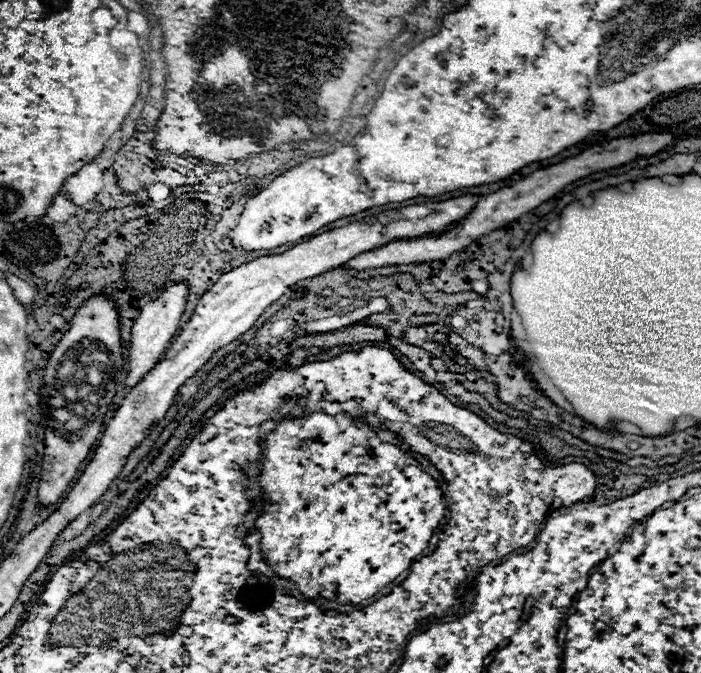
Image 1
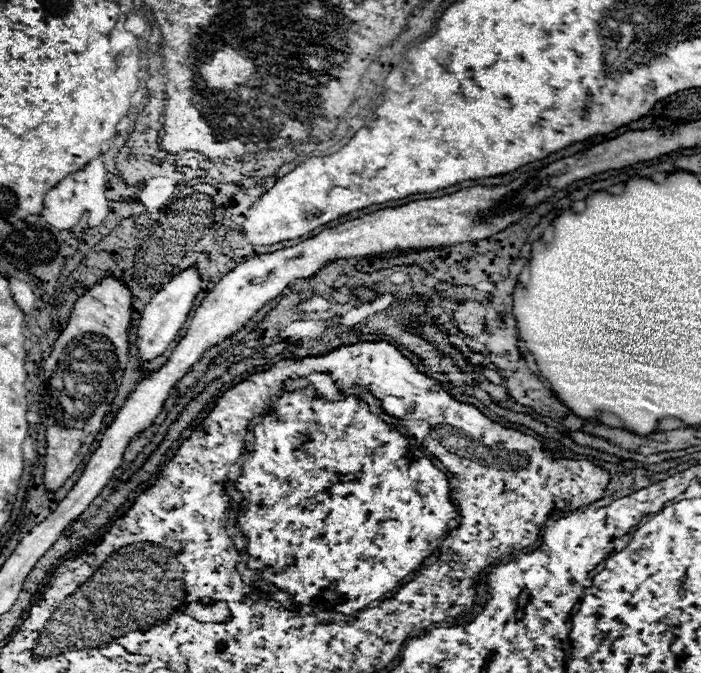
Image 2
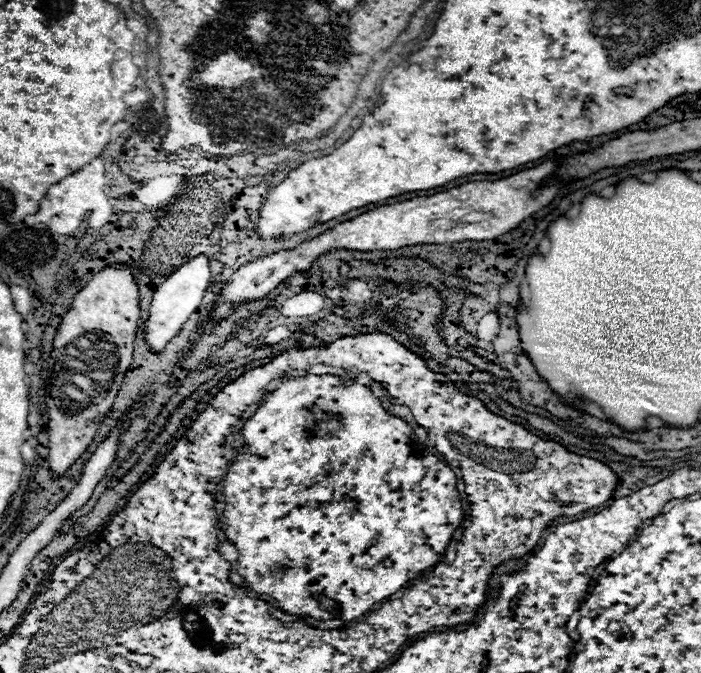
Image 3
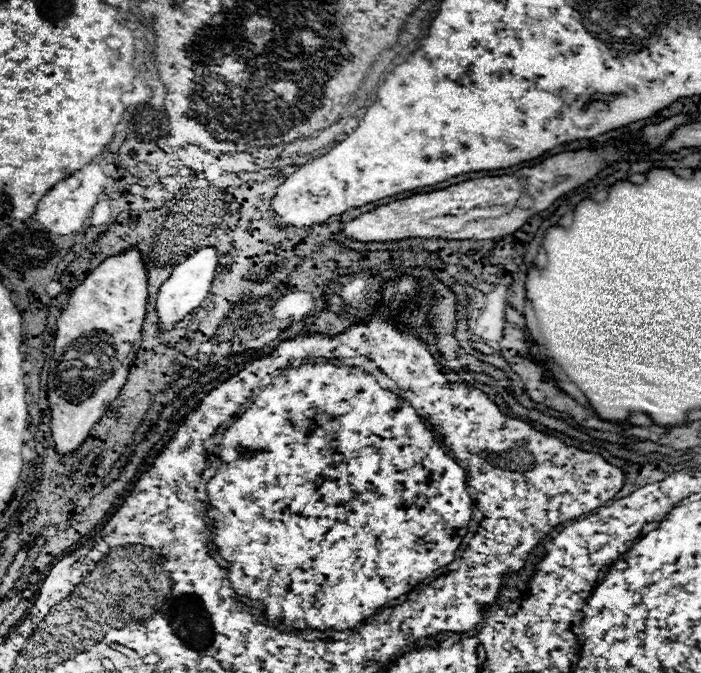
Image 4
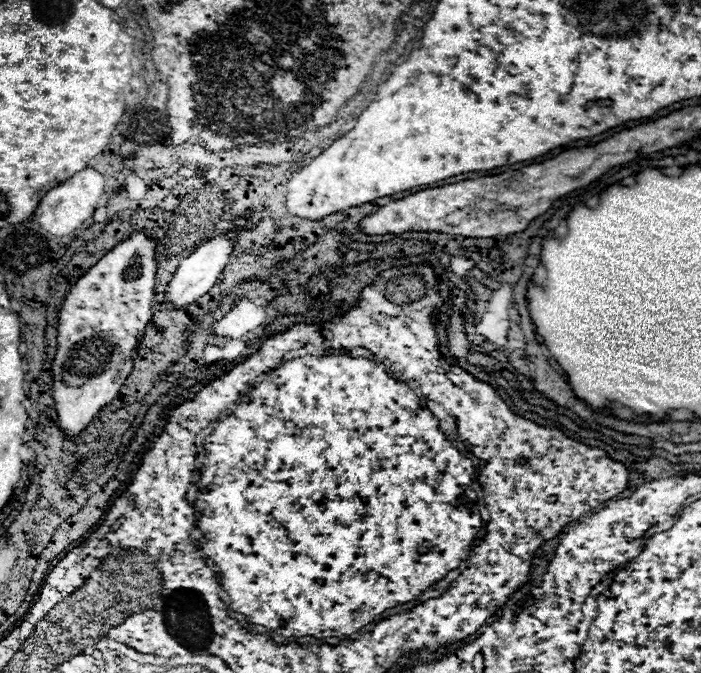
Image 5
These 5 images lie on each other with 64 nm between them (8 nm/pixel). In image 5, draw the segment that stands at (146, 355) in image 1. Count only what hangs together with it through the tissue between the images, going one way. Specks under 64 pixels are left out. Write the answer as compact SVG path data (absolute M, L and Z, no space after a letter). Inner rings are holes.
M216 236L214 240L202 244L200 248L196 248L186 260L180 262L180 266L176 268L172 280L168 282L168 290L166 290L166 300L172 308L188 308L190 304L194 304L200 296L204 296L218 280L218 276L222 274L222 270L228 264L228 256L232 252L232 242L228 238Z

